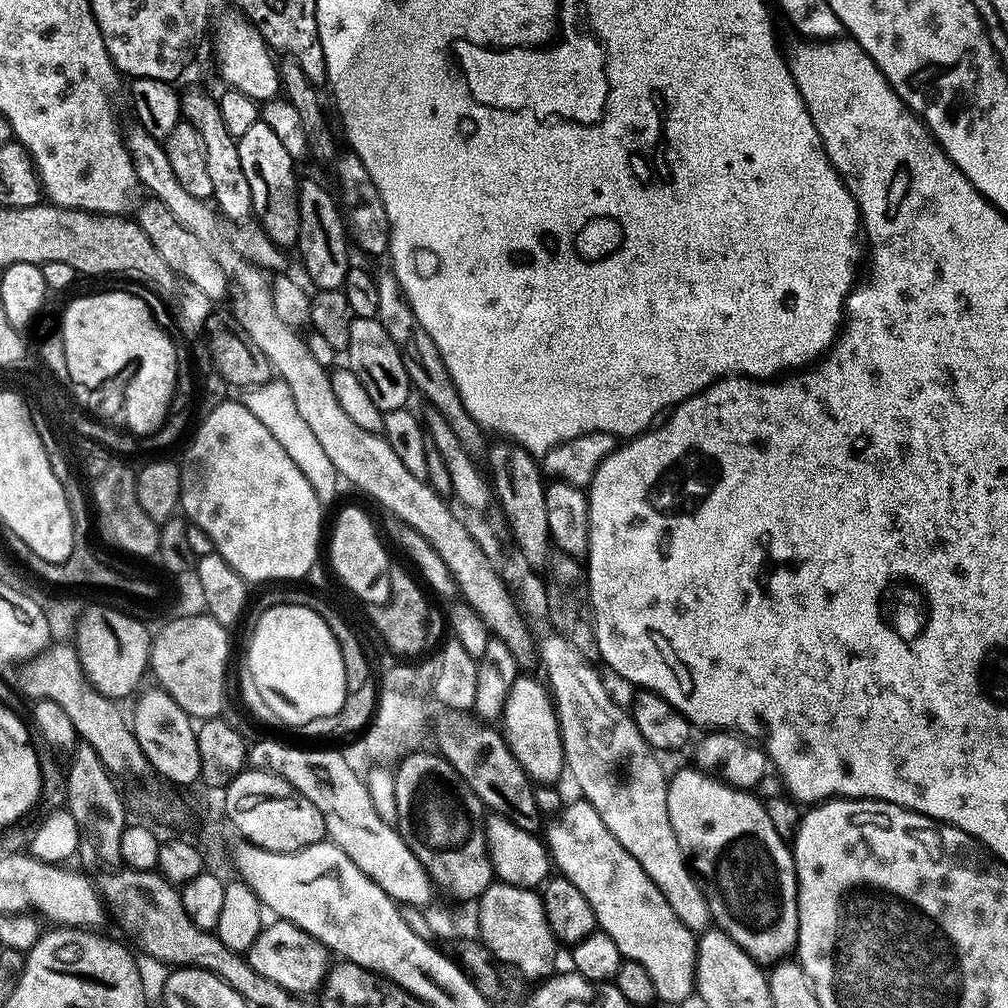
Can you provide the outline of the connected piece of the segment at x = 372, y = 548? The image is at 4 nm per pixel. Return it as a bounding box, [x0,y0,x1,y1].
[326,508,390,601]

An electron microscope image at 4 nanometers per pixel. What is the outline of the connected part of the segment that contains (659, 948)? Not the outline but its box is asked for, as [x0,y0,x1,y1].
[546,798,697,1006]

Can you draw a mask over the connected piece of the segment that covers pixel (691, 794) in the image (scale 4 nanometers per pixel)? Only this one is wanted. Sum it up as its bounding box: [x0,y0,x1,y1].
[666,767,798,966]

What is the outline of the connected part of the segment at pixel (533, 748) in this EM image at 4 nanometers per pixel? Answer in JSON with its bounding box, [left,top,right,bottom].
[502,674,566,784]

